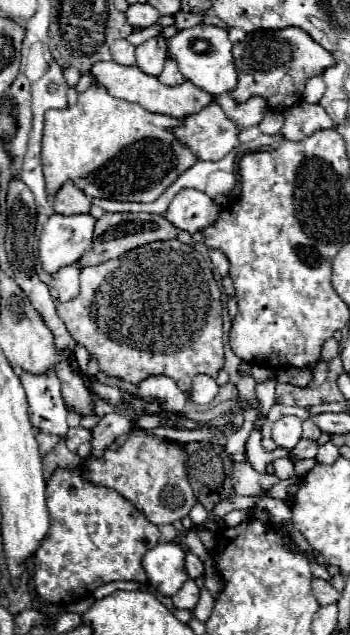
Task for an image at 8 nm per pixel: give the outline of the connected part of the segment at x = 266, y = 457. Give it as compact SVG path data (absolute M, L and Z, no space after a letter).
M253 429L248 438L246 448L247 456L253 468L261 473L266 473L266 466L278 458L289 458L293 460L292 450L278 447L278 452L267 452L261 446L261 430Z

